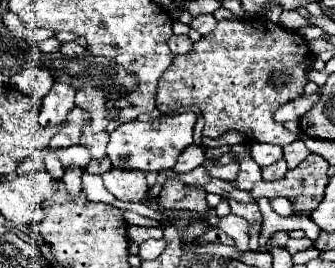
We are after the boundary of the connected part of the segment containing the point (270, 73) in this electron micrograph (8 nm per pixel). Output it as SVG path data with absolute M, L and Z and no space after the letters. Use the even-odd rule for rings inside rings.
M263 16L251 18L251 20L221 20L221 22L217 22L217 26L215 26L215 30L213 30L211 34L201 36L201 40L193 44L191 52L173 58L173 64L171 64L169 70L163 74L163 78L161 78L159 86L157 86L157 108L159 108L159 112L167 114L167 112L173 112L173 110L179 110L181 106L193 106L193 104L195 104L195 106L201 110L201 114L205 116L203 134L209 136L209 138L219 138L219 136L223 136L223 134L229 132L229 130L237 130L237 132L241 132L241 134L245 136L247 142L269 142L269 144L277 144L277 146L287 146L287 144L291 144L291 142L297 140L297 134L291 134L283 124L275 122L275 120L273 120L273 114L275 114L275 110L277 110L279 106L283 106L283 104L287 104L287 102L291 102L291 100L295 100L295 98L299 98L299 96L303 94L303 88L305 88L305 84L307 84L307 72L309 72L305 60L311 60L311 58L313 58L313 54L311 54L311 50L309 50L309 44L305 42L305 38L301 38L297 32L285 30L285 28L281 28L279 24L269 22L269 20L263 18Z

